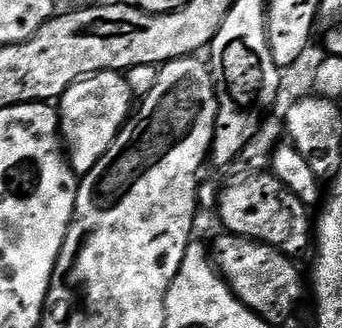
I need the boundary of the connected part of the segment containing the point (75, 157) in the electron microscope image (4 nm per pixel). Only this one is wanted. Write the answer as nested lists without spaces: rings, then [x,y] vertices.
[[[92,73],[91,76],[76,81],[59,98],[61,135],[67,146],[69,163],[78,175],[89,173],[91,167],[103,159],[131,116],[134,108],[133,93],[123,78],[121,73]]]

